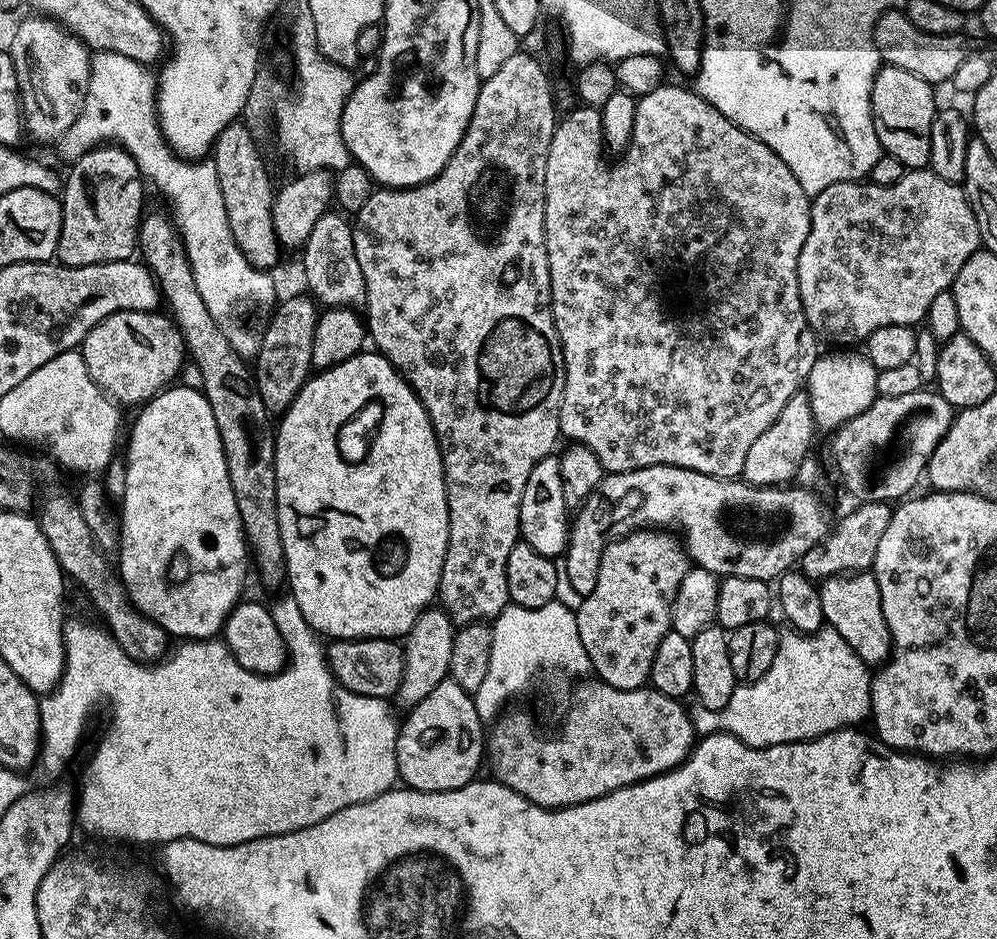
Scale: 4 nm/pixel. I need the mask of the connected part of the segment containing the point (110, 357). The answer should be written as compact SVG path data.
M159 311L155 312L115 312L110 314L110 318L102 318L98 326L94 326L86 334L84 343L80 345L78 351L84 357L86 370L90 378L108 396L116 401L117 405L136 404L143 406L164 391L173 383L172 380L180 372L184 360L186 364L186 349L184 339L175 323L167 315L160 316Z

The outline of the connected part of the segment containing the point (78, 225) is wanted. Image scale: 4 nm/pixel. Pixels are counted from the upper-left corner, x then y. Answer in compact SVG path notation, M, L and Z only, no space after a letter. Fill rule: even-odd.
M119 146L91 148L78 158L66 172L62 184L62 226L56 247L55 259L59 263L74 266L94 266L111 260L131 260L137 255L140 239L140 218L146 211L144 205L145 181L142 179L134 158Z

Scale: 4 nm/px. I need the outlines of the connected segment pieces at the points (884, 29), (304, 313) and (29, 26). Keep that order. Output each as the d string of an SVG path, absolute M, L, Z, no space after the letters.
M900 10L883 12L876 19L876 25L872 31L872 41L884 64L893 64L902 70L910 70L910 74L918 74L918 78L922 78L927 84L933 86L939 86L943 80L944 83L951 81L954 70L958 70L958 66L962 66L966 55L966 47L964 48L960 39L959 35L935 36L934 34L926 34L926 30L918 30L918 26L914 26L914 22L910 22L908 15Z
M303 295L288 296L284 301L281 299L271 309L272 317L264 328L264 336L262 332L258 340L254 357L256 389L262 402L268 407L269 413L272 414L283 414L288 409L290 402L294 402L298 390L302 390L302 386L313 371L312 351L318 304L311 295Z
M32 14L29 17L29 20L24 20L17 26L16 33L12 36L10 55L20 87L20 107L27 135L29 137L32 135L34 139L51 145L59 140L62 134L66 134L70 126L74 126L82 110L82 102L88 93L92 56L90 49L80 39L67 28L60 27L55 20L49 20L47 16L39 14Z

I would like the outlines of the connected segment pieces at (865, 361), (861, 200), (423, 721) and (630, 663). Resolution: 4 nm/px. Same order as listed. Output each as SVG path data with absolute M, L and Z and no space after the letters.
M834 350L832 354L819 355L806 381L806 391L814 410L817 429L833 431L868 409L878 398L877 374L865 353L858 350Z
M908 170L904 176L890 186L878 186L871 182L847 180L834 186L826 186L812 200L812 217L810 218L810 234L806 234L806 246L802 246L802 254L798 254L798 290L802 294L802 306L806 314L806 322L821 341L829 340L832 346L856 346L860 340L867 341L874 330L882 330L882 326L916 326L927 317L930 302L938 298L938 294L949 291L958 278L958 270L966 266L966 262L975 253L981 251L978 218L974 218L974 210L968 205L968 196L963 187L954 182L946 182L946 178L938 178L930 170Z
M450 678L443 680L407 715L396 733L396 771L407 787L416 788L420 792L449 792L477 779L480 760L482 764L486 756L486 728L476 709L473 693L462 690L462 686Z
M641 530L615 537L600 559L594 590L590 590L590 594L579 601L580 608L575 609L578 638L582 638L582 646L586 646L592 672L618 690L634 690L649 683L648 675L658 642L671 629L672 603L690 567L690 556L685 545L680 545L671 535L673 533L668 530Z

